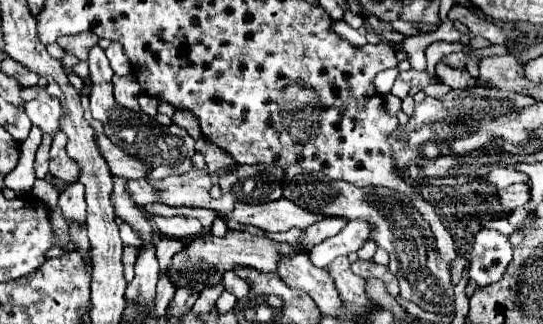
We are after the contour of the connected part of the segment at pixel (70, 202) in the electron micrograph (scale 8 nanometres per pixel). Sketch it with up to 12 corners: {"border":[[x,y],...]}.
{"border":[[68,185],[58,201],[66,219],[86,221],[84,185]]}

